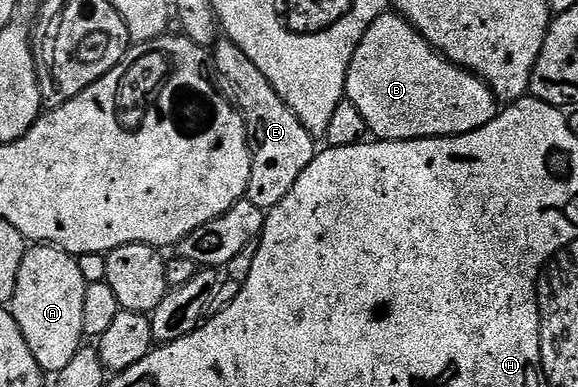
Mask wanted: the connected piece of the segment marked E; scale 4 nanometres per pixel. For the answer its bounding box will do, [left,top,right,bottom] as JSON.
[213,39,317,211]

